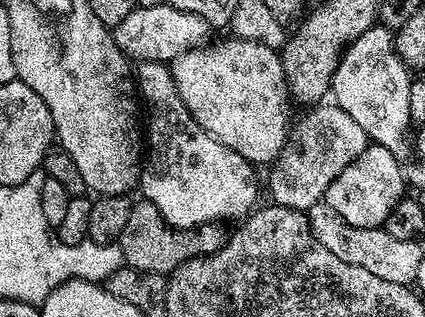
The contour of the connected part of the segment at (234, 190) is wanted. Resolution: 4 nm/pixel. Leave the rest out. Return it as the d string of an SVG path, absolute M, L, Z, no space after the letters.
M141 62L139 65L135 67L134 70L134 81L138 87L139 97L142 99L143 105L144 102L149 106L152 110L168 110L164 114L164 119L160 122L160 127L157 128L156 131L153 132L152 135L147 135L146 138L146 157L142 162L142 169L140 171L140 180L138 183L138 190L141 190L143 197L147 199L147 201L152 202L154 204L154 208L158 208L158 212L162 217L166 220L166 224L170 224L171 226L176 227L177 230L195 230L201 226L206 226L209 224L228 224L224 222L228 222L231 218L236 218L235 220L243 220L248 217L254 210L257 209L258 201L256 202L256 197L259 196L260 190L262 194L262 186L256 183L256 174L254 171L253 163L247 162L242 156L238 156L238 152L234 152L230 148L226 148L226 144L222 144L218 139L214 136L210 136L206 131L202 129L202 127L192 119L192 114L188 111L187 108L184 107L184 101L182 100L182 96L178 96L178 88L174 84L174 80L172 79L171 69L163 62Z

